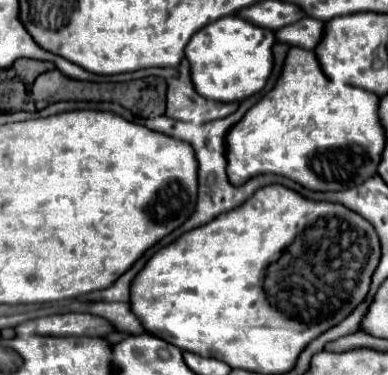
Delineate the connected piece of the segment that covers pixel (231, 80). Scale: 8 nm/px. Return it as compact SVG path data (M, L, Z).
M224 16L200 28L188 42L184 54L192 66L192 84L198 94L222 102L244 100L264 88L272 72L272 44L276 42L272 30L254 26L242 18Z

